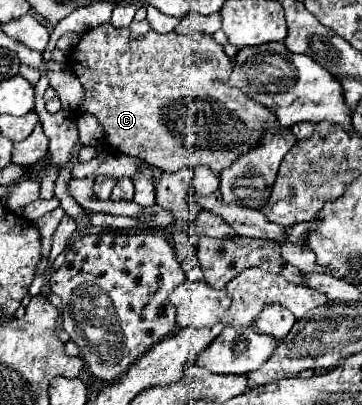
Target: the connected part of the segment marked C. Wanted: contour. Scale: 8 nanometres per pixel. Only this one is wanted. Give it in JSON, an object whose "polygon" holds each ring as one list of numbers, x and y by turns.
{"polygon":[[105,22,87,30,77,46,69,52,73,60,71,68,83,84,85,96,77,114,91,114,105,130,105,144,119,154,137,156,143,162,163,172,177,172,185,166,209,166,213,172,221,172,231,162,255,148,257,140,269,126,279,126,275,114,265,106,251,102,241,90,229,86,231,62,213,36,209,34,177,34,177,32,149,32,139,38,131,38,129,28,115,28]]}

